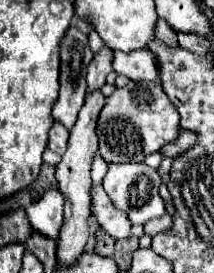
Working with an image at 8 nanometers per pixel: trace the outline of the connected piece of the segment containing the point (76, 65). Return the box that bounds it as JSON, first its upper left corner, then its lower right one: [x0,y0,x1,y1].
[53,26,93,130]

